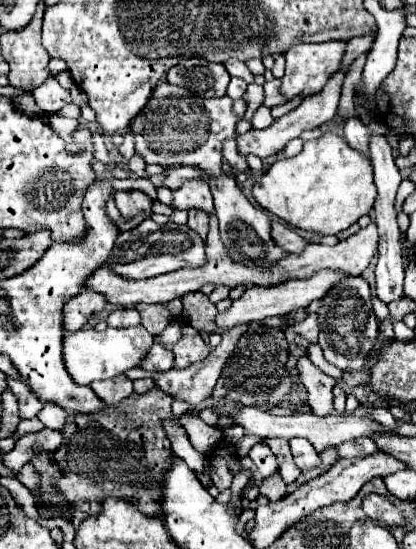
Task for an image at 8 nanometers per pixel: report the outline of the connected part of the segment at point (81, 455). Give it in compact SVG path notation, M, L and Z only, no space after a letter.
M153 387L147 393L125 397L113 409L97 415L75 415L71 425L63 425L61 433L65 439L55 451L55 461L63 469L57 489L65 493L73 507L87 515L97 515L103 497L125 497L143 513L159 515L159 481L173 455L159 411L163 411L163 419L173 419L171 397L159 387Z

